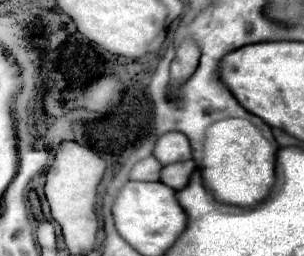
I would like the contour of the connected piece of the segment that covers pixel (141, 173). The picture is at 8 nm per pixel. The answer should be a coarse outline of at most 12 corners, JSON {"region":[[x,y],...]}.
{"region":[[149,156],[139,160],[129,180],[159,180],[161,164]]}

